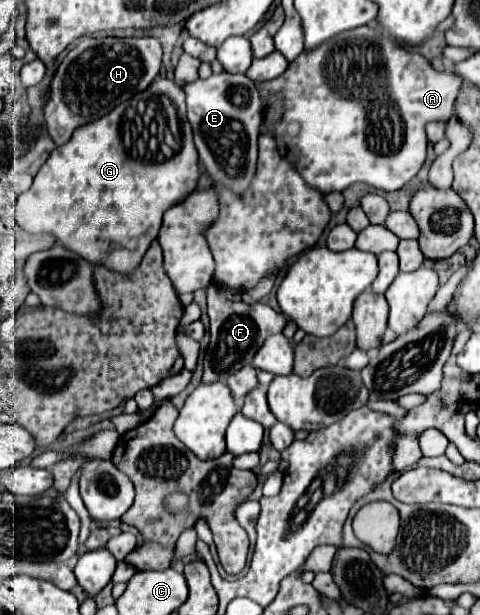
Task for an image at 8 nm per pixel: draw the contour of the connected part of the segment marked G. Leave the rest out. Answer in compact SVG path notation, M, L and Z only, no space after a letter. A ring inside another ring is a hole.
M159 79L149 89L117 105L109 115L83 125L65 145L53 149L35 175L33 185L17 199L17 223L29 233L53 233L67 249L73 249L91 263L129 273L157 237L163 213L193 193L199 177L199 157L187 121L185 91L169 79ZM159 121L165 121L163 145L157 137Z

